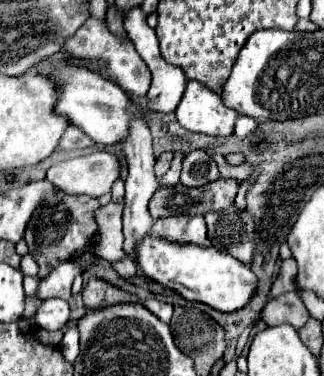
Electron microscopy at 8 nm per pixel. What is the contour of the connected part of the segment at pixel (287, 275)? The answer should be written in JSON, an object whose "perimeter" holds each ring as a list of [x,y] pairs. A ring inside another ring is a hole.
{"perimeter":[[[294,257],[284,259],[284,261],[282,261],[282,269],[280,269],[280,273],[278,273],[278,277],[276,277],[274,285],[272,285],[270,295],[274,297],[274,295],[288,293],[288,291],[296,291],[296,283],[294,283],[296,273],[298,273],[298,267],[296,267]]]}

